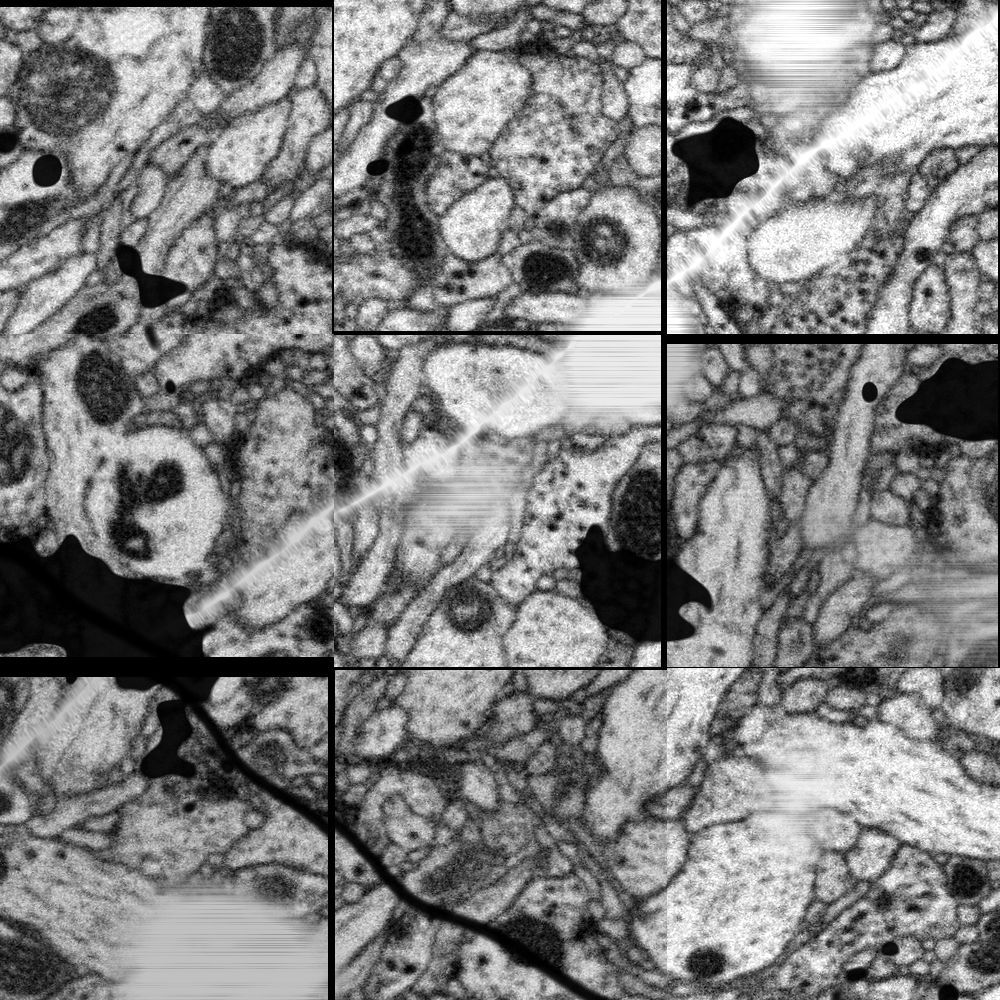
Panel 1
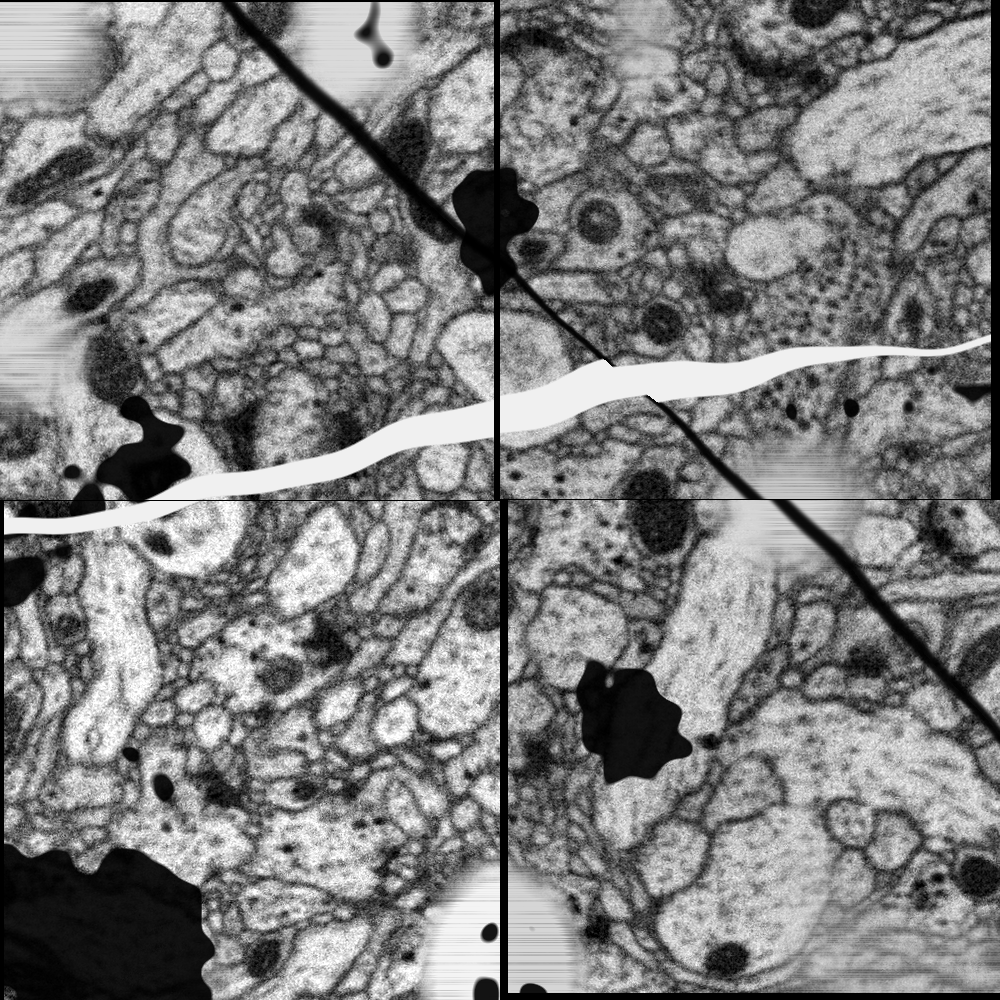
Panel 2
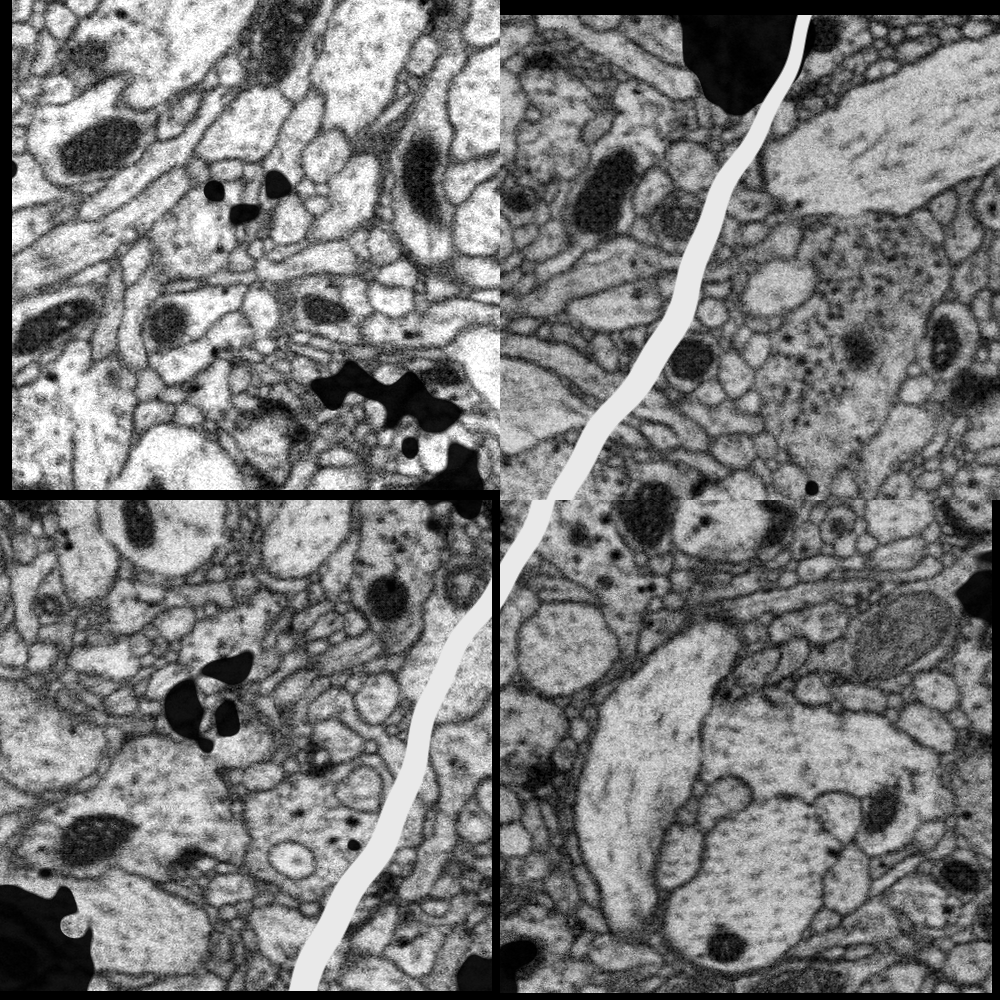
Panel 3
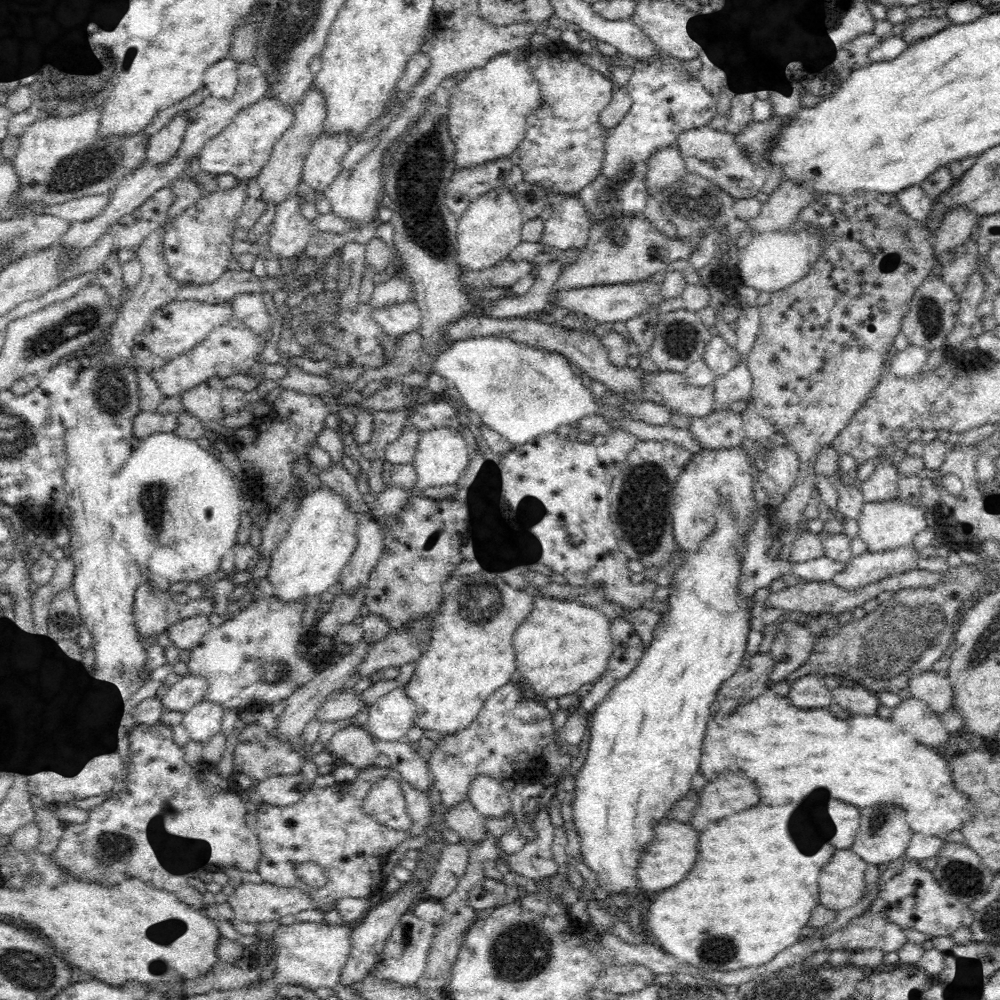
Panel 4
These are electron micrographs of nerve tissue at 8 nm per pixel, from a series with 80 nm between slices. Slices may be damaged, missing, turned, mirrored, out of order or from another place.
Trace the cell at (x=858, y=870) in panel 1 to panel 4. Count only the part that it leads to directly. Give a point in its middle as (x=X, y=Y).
(x=886, y=834)

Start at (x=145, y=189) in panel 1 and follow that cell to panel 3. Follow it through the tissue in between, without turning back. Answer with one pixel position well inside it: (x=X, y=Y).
(x=175, y=115)

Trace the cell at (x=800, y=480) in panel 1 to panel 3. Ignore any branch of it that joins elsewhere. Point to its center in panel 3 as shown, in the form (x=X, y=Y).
(x=790, y=480)

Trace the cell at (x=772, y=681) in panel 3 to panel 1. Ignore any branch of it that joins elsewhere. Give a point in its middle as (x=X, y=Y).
(x=794, y=649)

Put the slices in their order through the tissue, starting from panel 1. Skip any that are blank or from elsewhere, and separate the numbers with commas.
1, 2, 4, 3

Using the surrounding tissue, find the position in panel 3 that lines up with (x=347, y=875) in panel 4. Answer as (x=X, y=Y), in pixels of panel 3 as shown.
(x=327, y=860)

